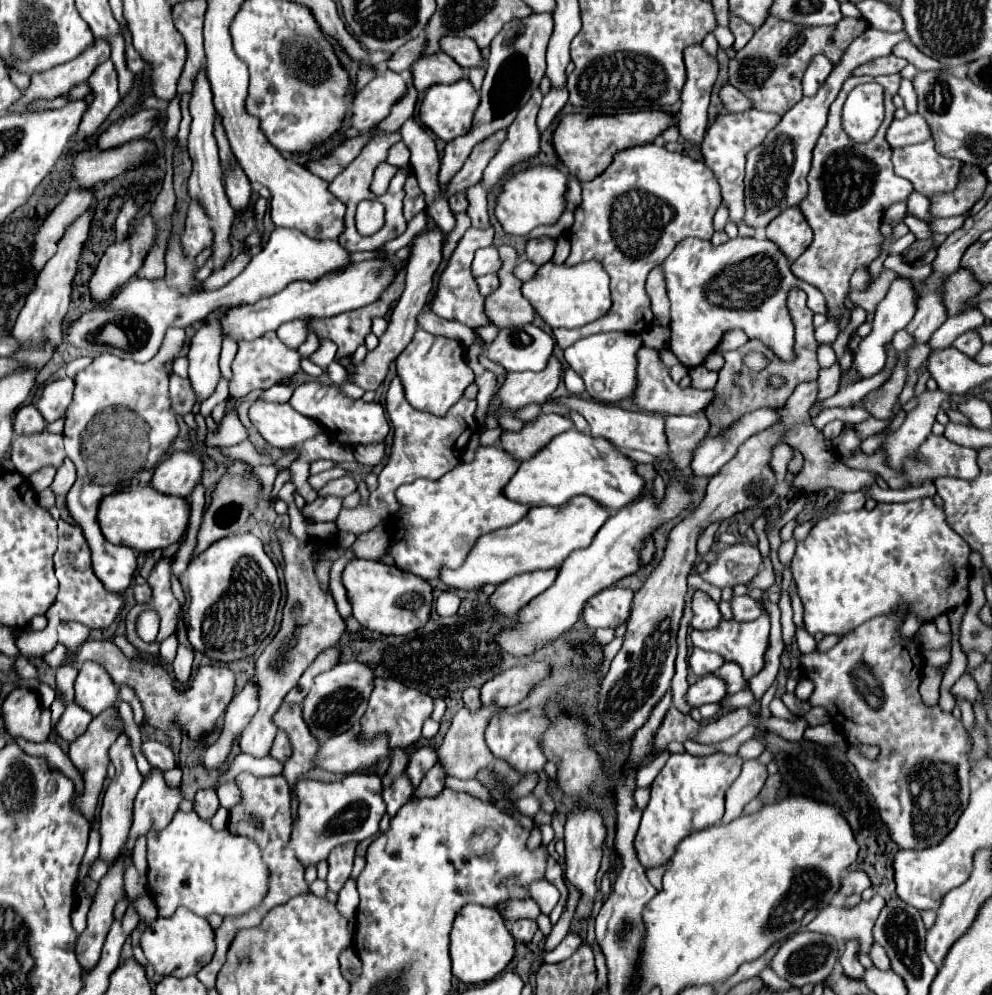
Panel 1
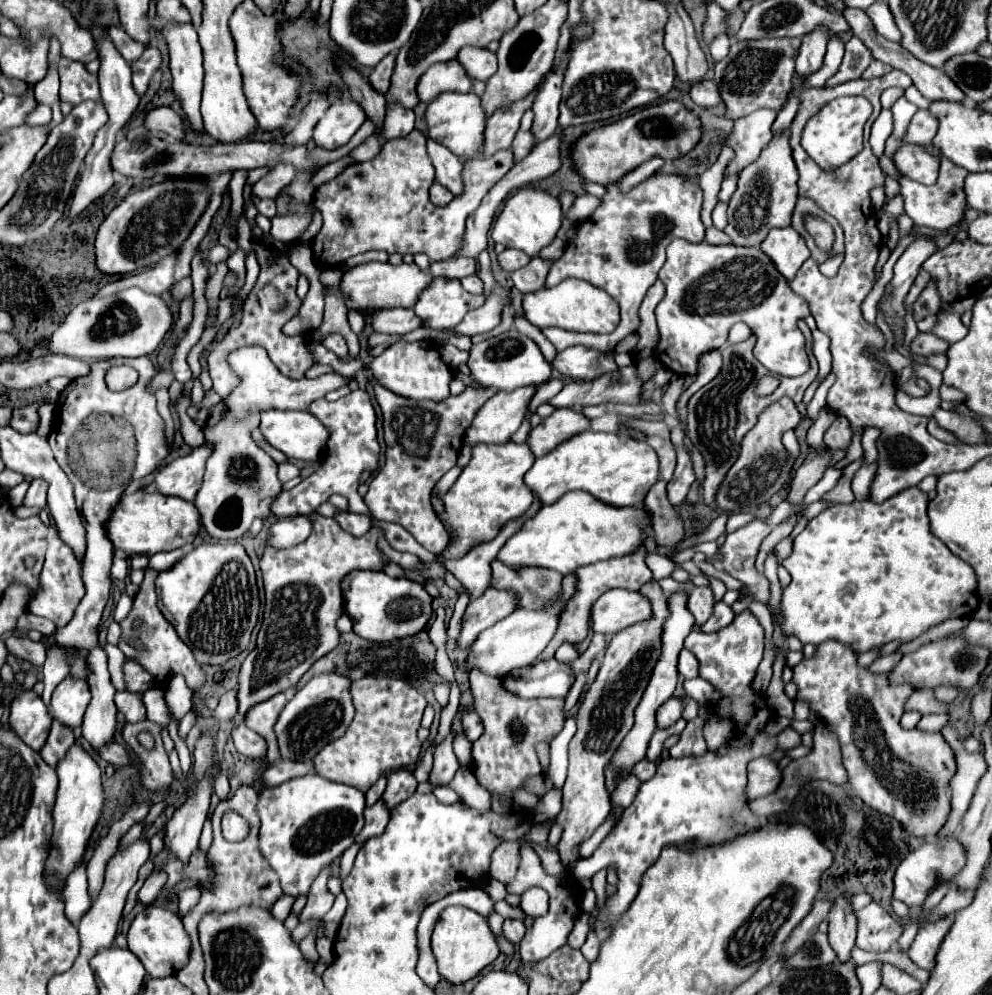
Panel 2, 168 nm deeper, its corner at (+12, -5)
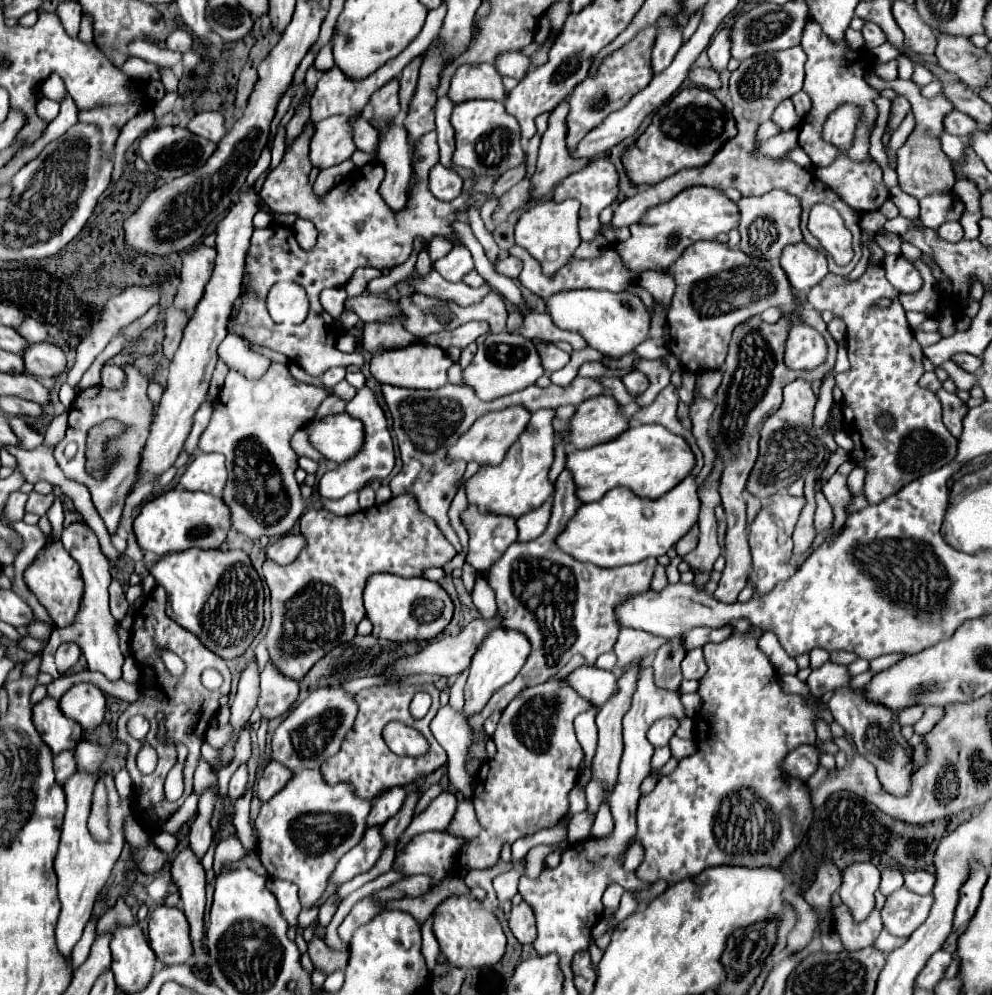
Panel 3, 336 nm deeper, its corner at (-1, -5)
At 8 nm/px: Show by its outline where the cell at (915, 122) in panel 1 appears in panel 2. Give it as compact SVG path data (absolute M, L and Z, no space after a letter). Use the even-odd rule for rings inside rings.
M917 111L907 133L907 143L931 143L939 129L939 121L931 111Z

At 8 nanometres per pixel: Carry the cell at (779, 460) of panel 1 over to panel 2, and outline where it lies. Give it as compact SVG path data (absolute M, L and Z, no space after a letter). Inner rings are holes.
M789 429L789 431L785 433L783 445L785 445L785 449L787 449L789 455L793 455L793 457L799 455L799 441L797 441L797 435L795 435L795 429Z

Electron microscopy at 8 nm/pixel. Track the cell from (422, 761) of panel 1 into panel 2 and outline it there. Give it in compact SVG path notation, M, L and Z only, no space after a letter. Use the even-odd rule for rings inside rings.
M401 769L401 773L389 773L387 775L387 791L383 795L385 807L391 811L401 801L409 799L417 789L417 781L409 769Z

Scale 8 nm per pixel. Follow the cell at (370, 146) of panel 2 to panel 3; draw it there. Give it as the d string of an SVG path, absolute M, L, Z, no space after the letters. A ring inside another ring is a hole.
M358 117L358 121L354 123L354 143L356 143L356 149L368 153L368 155L376 155L378 153L378 131L364 119L364 117Z

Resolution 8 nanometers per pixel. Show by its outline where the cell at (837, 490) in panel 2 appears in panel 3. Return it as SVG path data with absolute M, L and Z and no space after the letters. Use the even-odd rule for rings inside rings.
M834 473L828 483L824 485L822 493L826 495L828 503L832 505L834 509L834 531L840 531L844 521L846 521L846 511L848 511L848 505L852 503L852 493L848 489L848 479L840 473Z

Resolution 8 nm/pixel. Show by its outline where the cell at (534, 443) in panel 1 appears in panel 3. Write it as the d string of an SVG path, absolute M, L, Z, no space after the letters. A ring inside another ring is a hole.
M600 395L578 405L568 429L558 439L564 439L572 449L588 449L606 443L628 429L628 419L618 413L618 403L610 395Z

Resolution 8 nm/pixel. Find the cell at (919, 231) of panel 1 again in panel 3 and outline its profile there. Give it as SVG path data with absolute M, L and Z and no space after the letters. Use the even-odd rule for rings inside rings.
M871 67L865 74L866 82L876 89L882 91L886 88L892 89L906 97L912 105L912 111L914 111L914 117L916 117L916 129L912 131L912 135L908 137L908 141L904 143L902 149L898 149L898 167L896 167L896 173L898 173L898 183L900 183L900 189L916 199L922 199L924 195L928 193L934 193L934 191L946 191L946 189L952 189L954 185L954 171L950 167L950 161L948 157L942 153L940 145L938 145L938 135L942 133L942 119L946 113L952 111L952 105L946 101L944 95L938 95L934 99L924 99L920 95L920 89L916 83L912 81L902 81L902 79L894 79L894 81L883 81L880 79Z

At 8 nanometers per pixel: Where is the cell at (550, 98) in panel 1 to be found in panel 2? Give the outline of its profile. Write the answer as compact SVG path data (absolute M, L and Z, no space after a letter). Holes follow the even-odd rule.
M517 131L517 137L513 141L513 159L515 161L521 161L525 159L529 153L531 153L531 147L533 147L533 135L531 131Z

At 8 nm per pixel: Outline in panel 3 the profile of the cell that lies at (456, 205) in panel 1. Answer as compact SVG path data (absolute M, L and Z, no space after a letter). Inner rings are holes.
M440 163L436 167L432 167L432 171L430 171L430 191L436 199L452 201L460 195L460 189L462 189L462 177L456 171L446 169Z

